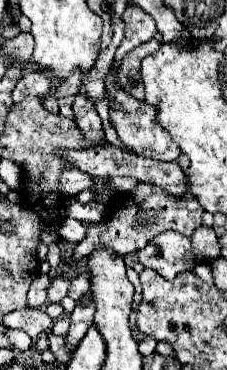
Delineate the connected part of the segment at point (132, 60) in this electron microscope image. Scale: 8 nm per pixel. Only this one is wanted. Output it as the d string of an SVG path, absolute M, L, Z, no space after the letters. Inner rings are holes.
M149 40L145 44L139 44L137 48L133 48L121 62L119 70L117 70L117 82L125 92L135 94L135 98L143 100L143 82L139 76L139 64L145 56L155 54L159 50L159 42L157 40Z

